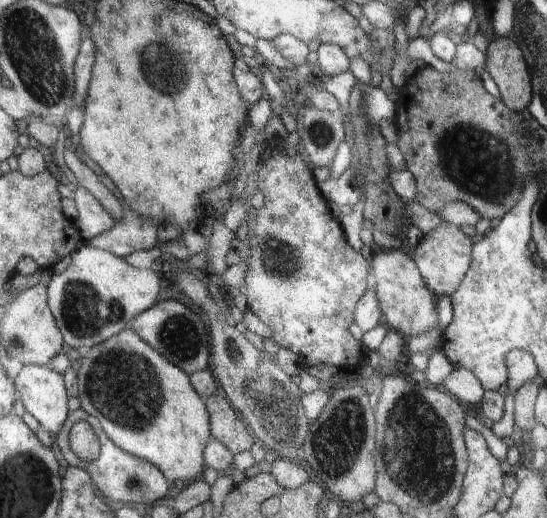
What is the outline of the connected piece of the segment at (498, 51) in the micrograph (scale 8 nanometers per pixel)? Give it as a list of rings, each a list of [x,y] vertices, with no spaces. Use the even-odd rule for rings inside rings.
[[[498,38],[492,40],[486,53],[486,73],[495,82],[500,99],[512,111],[525,111],[531,102],[531,83],[525,64],[525,88],[523,78],[519,72],[523,72],[523,66],[519,62],[521,48],[517,48],[517,42],[511,38]]]

